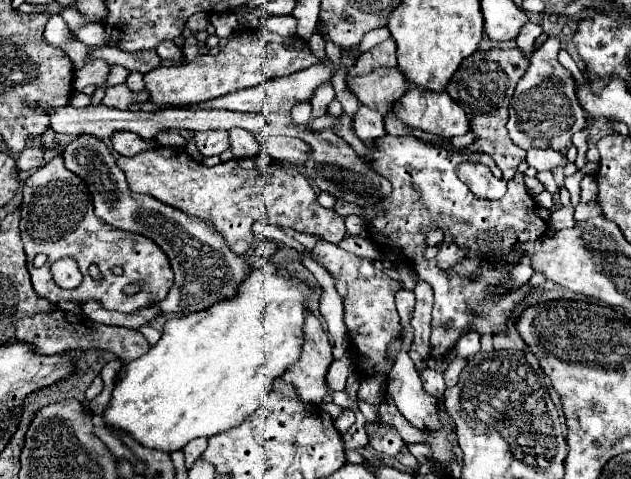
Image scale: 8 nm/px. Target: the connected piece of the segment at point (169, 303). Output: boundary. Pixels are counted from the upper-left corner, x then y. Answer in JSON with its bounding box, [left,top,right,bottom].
[63,135,249,315]

